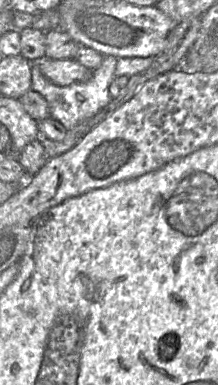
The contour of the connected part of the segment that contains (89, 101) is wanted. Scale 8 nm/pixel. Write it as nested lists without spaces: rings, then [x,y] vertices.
[[[104,56],[101,66],[93,71],[92,78],[83,83],[69,86],[58,86],[48,80],[40,71],[39,63],[32,62],[32,89],[40,93],[48,102],[50,115],[59,121],[67,130],[93,117],[111,102],[109,86],[115,76],[134,76],[147,70],[153,62],[153,57],[123,57]]]

